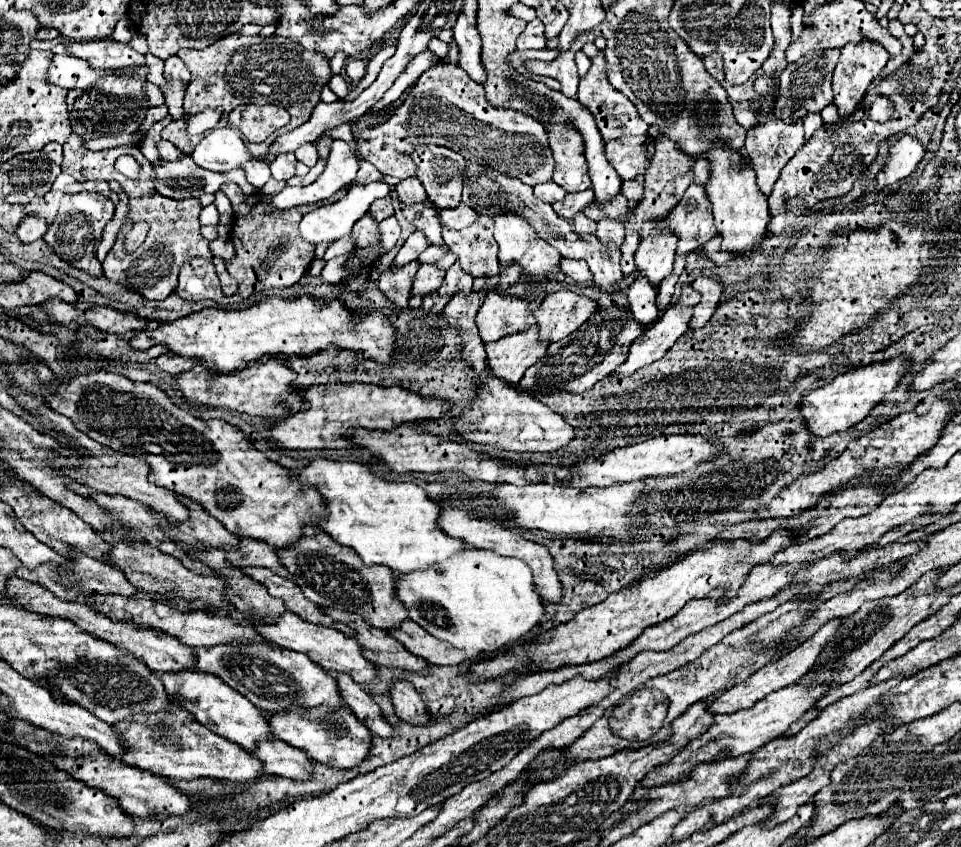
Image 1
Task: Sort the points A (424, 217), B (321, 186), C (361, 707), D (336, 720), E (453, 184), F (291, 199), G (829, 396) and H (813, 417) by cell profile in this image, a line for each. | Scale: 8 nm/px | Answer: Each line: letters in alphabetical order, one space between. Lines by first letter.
A
B F
C
D
E
G H

